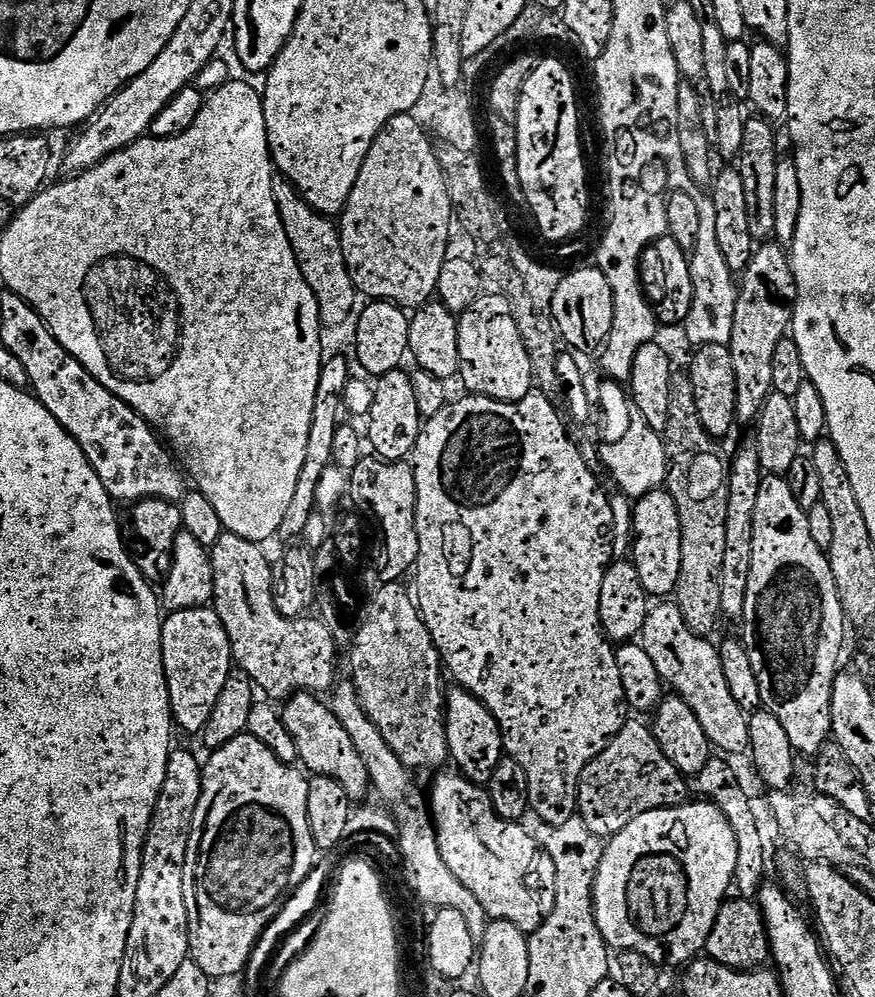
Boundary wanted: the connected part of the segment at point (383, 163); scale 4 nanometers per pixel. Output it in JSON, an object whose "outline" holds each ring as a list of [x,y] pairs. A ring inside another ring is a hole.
{"outline":[[[411,115],[394,117],[373,139],[352,193],[344,204],[344,211],[338,216],[340,248],[344,251],[344,264],[348,267],[350,278],[357,293],[364,295],[365,292],[368,298],[376,302],[409,300],[419,305],[420,296],[416,291],[424,284],[420,277],[420,264],[426,263],[431,256],[433,265],[443,264],[446,259],[444,239],[448,236],[448,227],[452,228],[454,224],[451,198],[448,197],[433,145],[425,129],[419,124],[420,129],[412,119]]]}

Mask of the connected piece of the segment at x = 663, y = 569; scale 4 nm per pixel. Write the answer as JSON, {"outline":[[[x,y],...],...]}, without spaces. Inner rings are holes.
{"outline":[[[653,490],[645,496],[637,499],[636,513],[632,516],[632,532],[636,537],[632,540],[632,557],[630,563],[634,569],[634,575],[641,588],[649,597],[668,598],[676,591],[676,583],[680,577],[680,562],[682,550],[680,549],[680,521],[672,496],[667,490]]]}

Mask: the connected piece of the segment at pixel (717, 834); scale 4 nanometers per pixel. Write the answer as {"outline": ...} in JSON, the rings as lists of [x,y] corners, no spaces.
{"outline":[[[683,802],[677,808],[655,808],[649,812],[639,812],[627,824],[611,833],[601,854],[601,864],[597,868],[596,880],[593,882],[592,888],[592,906],[596,916],[597,928],[609,949],[645,956],[657,966],[664,966],[664,964],[670,966],[685,965],[705,949],[706,940],[709,938],[713,926],[715,926],[719,910],[727,899],[725,896],[728,890],[731,891],[734,884],[735,870],[738,864],[738,844],[733,827],[728,823],[728,817],[716,804],[712,802],[692,803]]]}

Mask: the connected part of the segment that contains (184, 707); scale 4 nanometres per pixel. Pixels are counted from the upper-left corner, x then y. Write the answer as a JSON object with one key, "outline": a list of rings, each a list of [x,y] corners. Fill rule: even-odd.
{"outline":[[[201,606],[183,608],[180,612],[168,612],[163,617],[160,629],[160,657],[164,660],[164,682],[168,687],[168,706],[175,727],[179,731],[181,728],[184,732],[203,733],[207,729],[220,692],[230,679],[228,671],[234,668],[232,646],[228,643],[228,635],[216,611],[211,607]]]}

